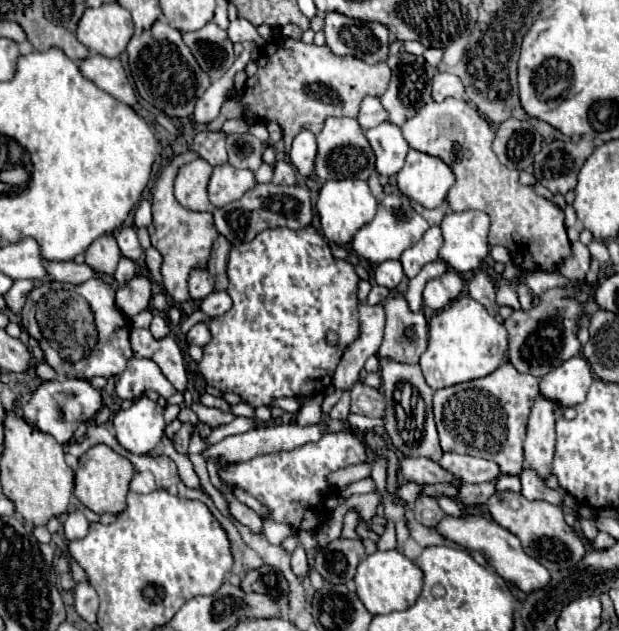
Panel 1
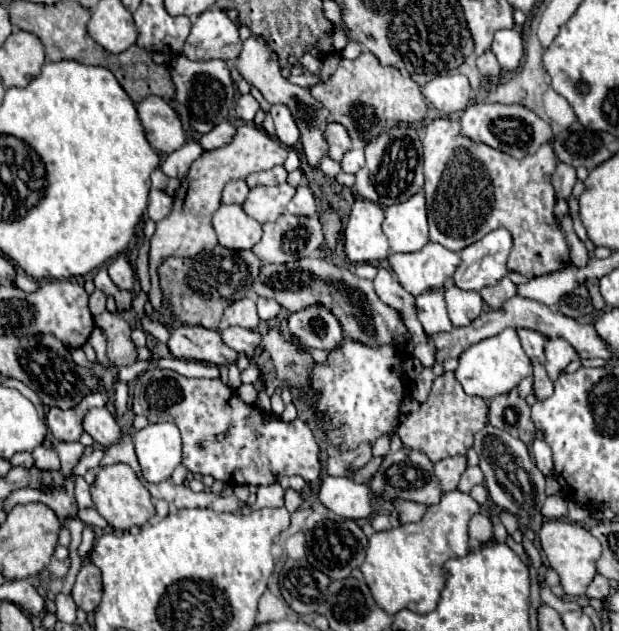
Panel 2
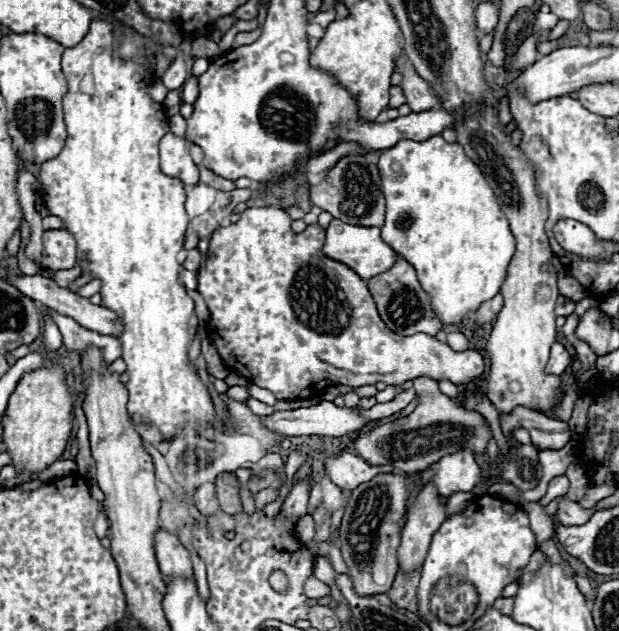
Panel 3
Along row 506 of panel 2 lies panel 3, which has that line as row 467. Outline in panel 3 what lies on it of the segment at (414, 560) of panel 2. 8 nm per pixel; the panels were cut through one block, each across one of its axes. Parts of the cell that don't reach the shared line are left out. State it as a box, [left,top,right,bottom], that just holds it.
[426,452,481,496]

